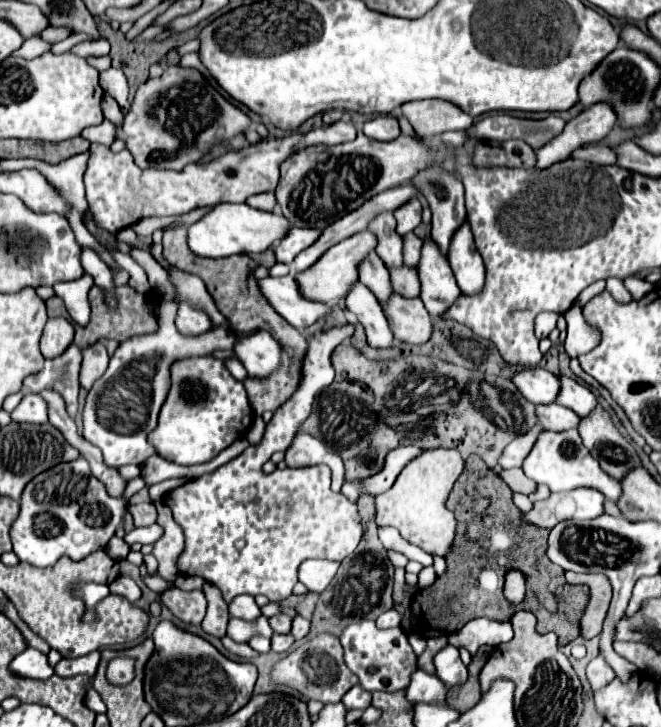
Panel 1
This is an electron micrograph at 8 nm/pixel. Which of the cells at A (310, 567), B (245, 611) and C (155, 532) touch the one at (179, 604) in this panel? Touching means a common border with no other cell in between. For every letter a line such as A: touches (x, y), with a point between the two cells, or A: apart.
A: apart
B: apart
C: apart

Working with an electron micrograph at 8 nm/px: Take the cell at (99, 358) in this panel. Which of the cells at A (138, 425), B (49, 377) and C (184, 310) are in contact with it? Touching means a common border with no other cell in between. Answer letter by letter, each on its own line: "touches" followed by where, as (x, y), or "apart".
A: touches (101, 374)
B: touches (80, 367)
C: apart

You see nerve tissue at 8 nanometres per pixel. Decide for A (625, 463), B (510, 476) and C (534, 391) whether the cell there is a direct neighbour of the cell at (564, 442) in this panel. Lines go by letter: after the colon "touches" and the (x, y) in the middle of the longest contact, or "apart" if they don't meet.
A: touches (594, 457)
B: touches (527, 476)
C: apart

